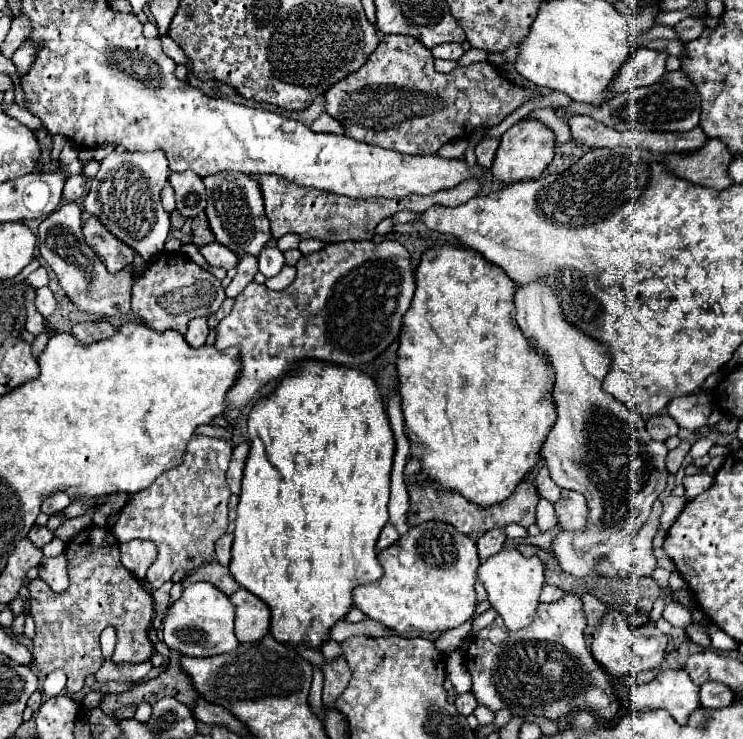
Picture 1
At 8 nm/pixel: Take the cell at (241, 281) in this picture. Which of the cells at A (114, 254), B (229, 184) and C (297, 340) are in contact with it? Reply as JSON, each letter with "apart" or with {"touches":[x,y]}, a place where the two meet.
{"A":"apart","B":{"touches":[246,254]},"C":{"touches":[243,288]}}

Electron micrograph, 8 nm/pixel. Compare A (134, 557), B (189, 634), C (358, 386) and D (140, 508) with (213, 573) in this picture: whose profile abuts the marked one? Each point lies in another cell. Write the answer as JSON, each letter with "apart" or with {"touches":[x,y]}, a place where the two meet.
{"A":"apart","B":{"touches":[210,585]},"C":{"touches":[233,577]},"D":{"touches":[200,566]}}

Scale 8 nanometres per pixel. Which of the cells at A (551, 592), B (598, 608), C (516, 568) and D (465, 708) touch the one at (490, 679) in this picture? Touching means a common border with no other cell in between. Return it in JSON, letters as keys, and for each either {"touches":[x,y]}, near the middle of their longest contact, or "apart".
{"A":{"touches":[552,602]},"B":{"touches":[583,614]},"C":{"touches":[529,623]},"D":{"touches":[474,696]}}

